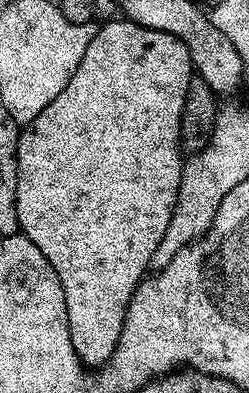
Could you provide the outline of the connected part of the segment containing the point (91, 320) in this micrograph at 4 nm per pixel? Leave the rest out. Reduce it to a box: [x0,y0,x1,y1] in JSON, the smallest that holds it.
[16,18,192,366]

